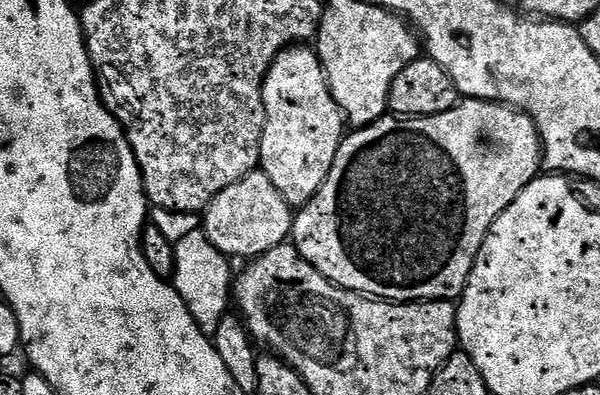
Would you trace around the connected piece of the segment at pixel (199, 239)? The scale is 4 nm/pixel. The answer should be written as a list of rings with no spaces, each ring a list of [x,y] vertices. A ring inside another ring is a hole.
[[[203,229],[190,232],[173,245],[174,274],[172,283],[197,321],[200,318],[217,318],[227,315],[232,294],[232,271],[227,255],[214,248]]]

